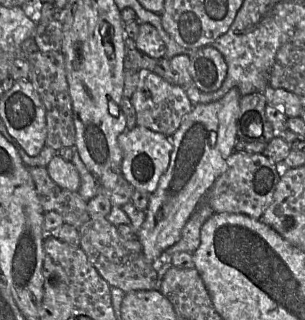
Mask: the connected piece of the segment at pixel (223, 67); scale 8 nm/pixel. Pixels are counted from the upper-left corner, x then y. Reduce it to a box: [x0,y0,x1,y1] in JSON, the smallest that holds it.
[189,46,227,92]

